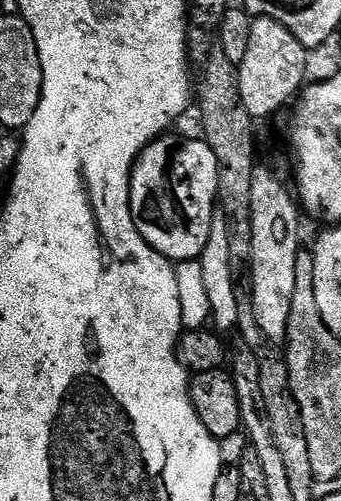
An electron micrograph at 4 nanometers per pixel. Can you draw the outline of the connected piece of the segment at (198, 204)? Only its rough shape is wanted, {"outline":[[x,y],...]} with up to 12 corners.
{"outline":[[166,133],[130,173],[140,237],[201,260],[218,203],[205,138]]}

